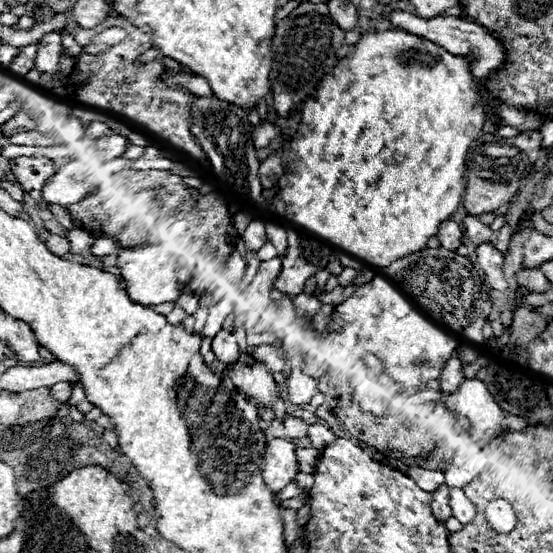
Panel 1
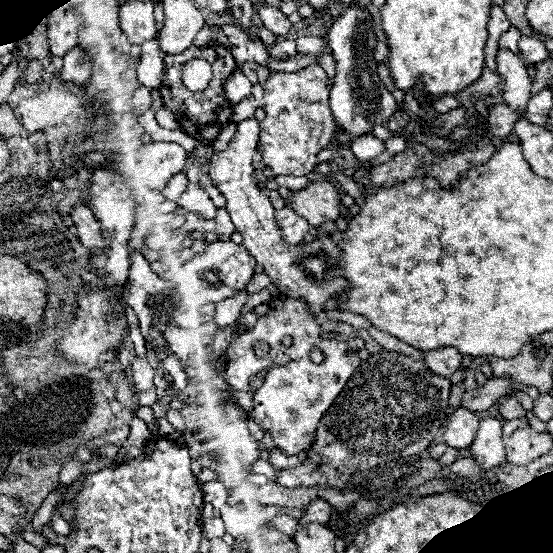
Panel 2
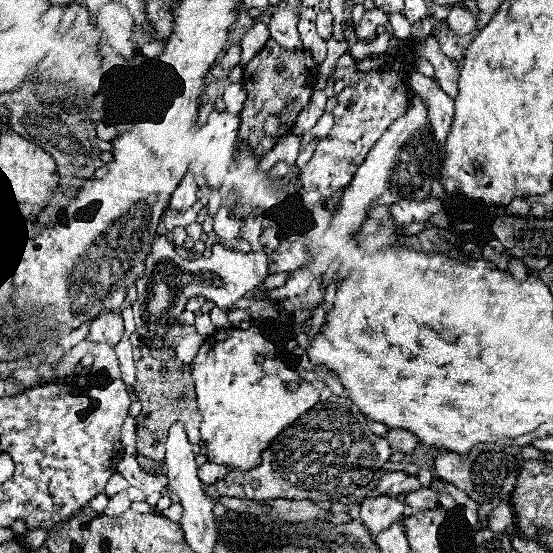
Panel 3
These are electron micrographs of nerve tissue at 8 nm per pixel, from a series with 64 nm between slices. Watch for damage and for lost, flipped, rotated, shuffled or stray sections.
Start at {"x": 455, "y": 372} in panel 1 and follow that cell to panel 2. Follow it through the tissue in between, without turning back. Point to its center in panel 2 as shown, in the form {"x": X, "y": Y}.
{"x": 279, "y": 460}

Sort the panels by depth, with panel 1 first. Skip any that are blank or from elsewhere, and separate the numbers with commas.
1, 3, 2

